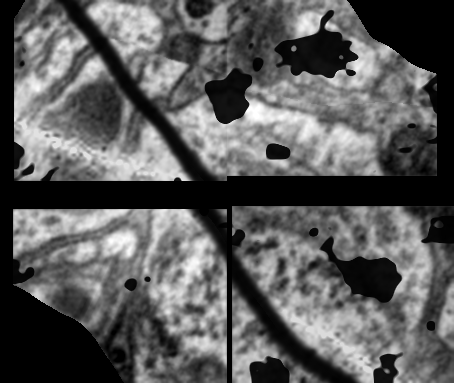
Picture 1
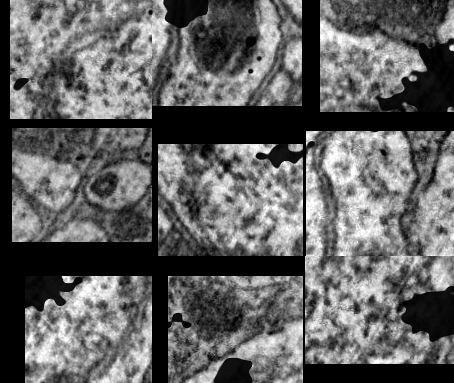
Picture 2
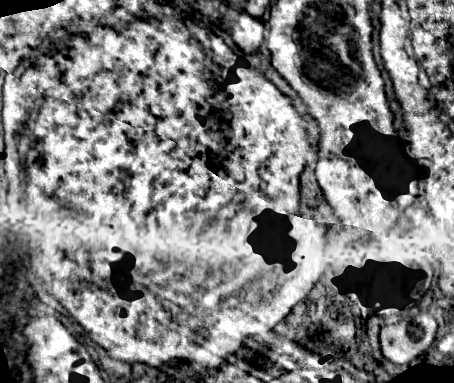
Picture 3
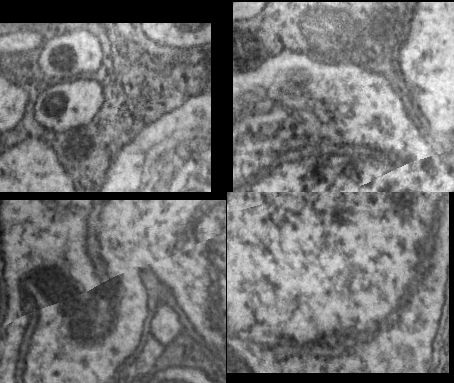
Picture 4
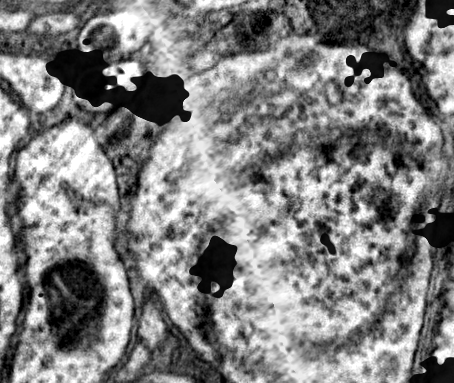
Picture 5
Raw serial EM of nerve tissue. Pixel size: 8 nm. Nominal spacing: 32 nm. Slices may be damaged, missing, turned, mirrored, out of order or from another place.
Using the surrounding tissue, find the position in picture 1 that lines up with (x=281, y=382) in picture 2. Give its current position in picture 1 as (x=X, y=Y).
(x=287, y=165)

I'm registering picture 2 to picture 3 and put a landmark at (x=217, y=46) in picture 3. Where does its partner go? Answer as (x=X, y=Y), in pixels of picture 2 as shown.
(x=186, y=213)

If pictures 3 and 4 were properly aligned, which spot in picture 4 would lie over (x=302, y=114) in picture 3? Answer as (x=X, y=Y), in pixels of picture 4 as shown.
(x=92, y=255)

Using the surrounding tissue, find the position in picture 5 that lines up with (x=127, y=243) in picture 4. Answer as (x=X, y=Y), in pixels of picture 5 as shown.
(x=151, y=236)

